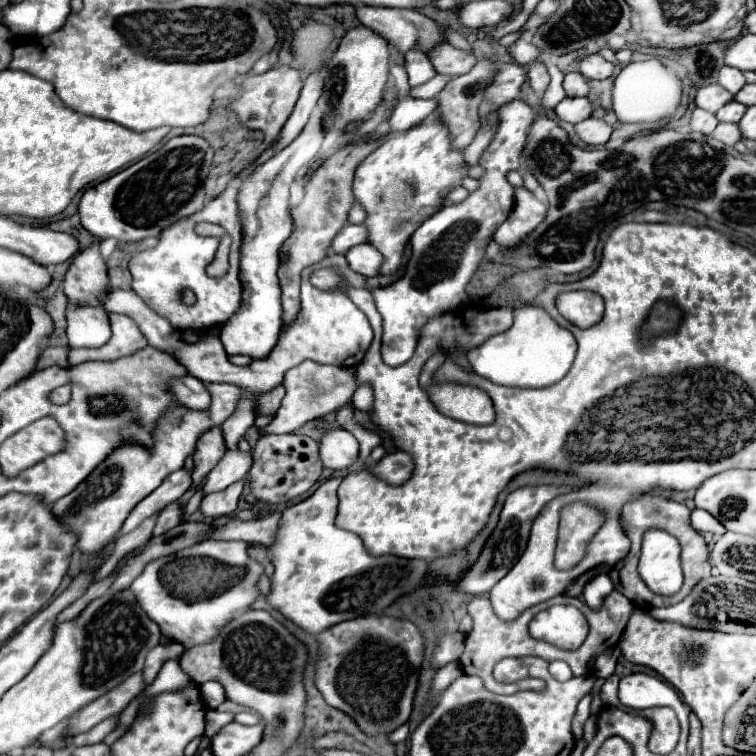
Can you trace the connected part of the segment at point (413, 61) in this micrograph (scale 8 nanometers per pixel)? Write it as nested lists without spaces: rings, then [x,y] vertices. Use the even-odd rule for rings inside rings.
[[[411,50],[405,54],[405,60],[407,60],[407,74],[409,74],[409,86],[421,86],[425,82],[429,82],[437,72],[435,68],[429,64],[431,60],[427,58],[427,54],[421,54],[417,50]]]

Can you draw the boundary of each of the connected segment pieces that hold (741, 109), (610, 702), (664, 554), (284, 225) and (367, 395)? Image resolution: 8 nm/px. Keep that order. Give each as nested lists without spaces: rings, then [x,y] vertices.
[[[731,100],[723,108],[719,108],[719,112],[715,116],[719,122],[739,122],[741,116],[745,114],[745,110],[747,110],[747,106],[739,104],[737,100]]]
[[[613,674],[611,678],[605,680],[605,684],[601,686],[601,694],[599,694],[603,705],[623,708],[623,706],[619,706],[619,698],[617,698],[617,684],[619,684],[619,676],[617,674]]]
[[[647,530],[643,536],[645,546],[651,546],[655,558],[659,558],[659,568],[655,568],[655,594],[673,596],[683,586],[681,570],[681,546],[675,538],[667,538],[663,530]]]
[[[305,128],[291,146],[273,154],[261,166],[257,166],[239,190],[239,210],[243,218],[243,244],[241,244],[241,284],[243,304],[231,320],[221,328],[221,342],[227,354],[247,354],[255,358],[267,358],[279,340],[281,332],[281,290],[279,290],[279,248],[291,236],[293,222],[289,214],[289,186],[297,172],[313,160],[323,142],[323,128]]]
[[[359,386],[353,394],[353,406],[357,410],[363,410],[363,412],[369,412],[371,410],[371,404],[373,404],[373,394],[371,394],[371,388],[369,386]]]

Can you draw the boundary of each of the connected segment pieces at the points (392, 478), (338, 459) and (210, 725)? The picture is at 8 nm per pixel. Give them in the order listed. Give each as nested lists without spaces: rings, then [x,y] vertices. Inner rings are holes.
[[[391,452],[385,454],[373,468],[371,474],[375,474],[377,478],[385,480],[387,484],[403,484],[405,480],[409,480],[413,472],[413,460],[409,454],[405,452]]]
[[[343,428],[327,430],[319,444],[319,456],[325,468],[343,470],[355,462],[359,454],[359,442],[355,436]]]
[[[207,710],[205,734],[212,738],[223,726],[231,723],[231,713],[218,710]]]

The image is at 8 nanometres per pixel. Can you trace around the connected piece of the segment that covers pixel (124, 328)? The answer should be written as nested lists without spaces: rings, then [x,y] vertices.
[[[109,312],[109,322],[111,322],[113,336],[103,348],[97,350],[99,360],[117,360],[123,356],[131,356],[137,350],[147,346],[147,340],[137,330],[137,326],[131,318]]]

